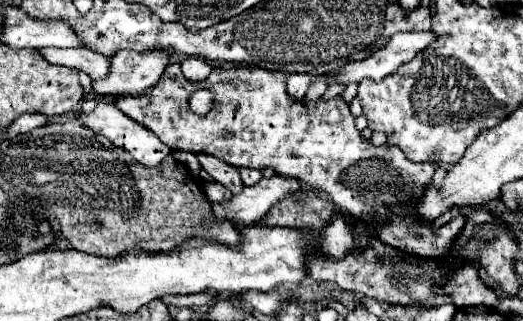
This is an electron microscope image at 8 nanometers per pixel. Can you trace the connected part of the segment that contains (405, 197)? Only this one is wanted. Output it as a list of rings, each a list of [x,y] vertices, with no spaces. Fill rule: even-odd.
[[[172,63],[166,67],[162,79],[142,95],[124,95],[116,97],[116,107],[122,109],[128,117],[136,119],[150,131],[158,135],[162,143],[166,143],[170,149],[178,151],[190,151],[194,155],[214,155],[216,159],[222,159],[224,163],[230,163],[232,167],[248,167],[248,169],[274,169],[280,175],[290,175],[294,179],[300,179],[308,183],[310,187],[324,191],[334,205],[338,205],[342,211],[348,211],[356,219],[372,225],[374,215],[378,209],[386,209],[386,223],[376,227],[376,235],[382,243],[388,243],[392,247],[404,249],[418,257],[442,257],[448,253],[454,237],[464,227],[466,219],[456,217],[450,223],[434,229],[430,223],[416,217],[416,209],[420,205],[420,197],[430,185],[434,177],[434,163],[414,163],[398,151],[394,145],[372,145],[368,139],[362,137],[362,133],[354,125],[354,117],[350,113],[350,107],[342,99],[342,95],[334,99],[316,99],[316,101],[298,101],[292,99],[286,91],[286,73],[282,71],[268,71],[268,69],[250,69],[244,65],[238,67],[214,67],[208,79],[192,85],[182,75],[182,69],[178,63]],[[196,89],[212,89],[214,91],[214,109],[200,117],[194,115],[188,109],[188,97]]]

